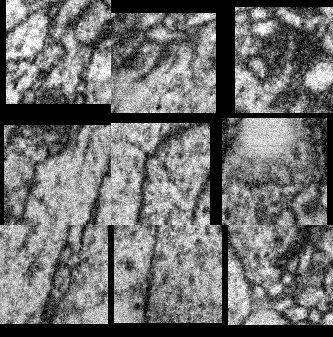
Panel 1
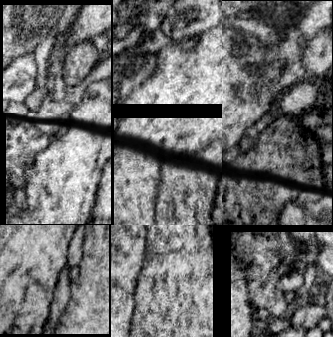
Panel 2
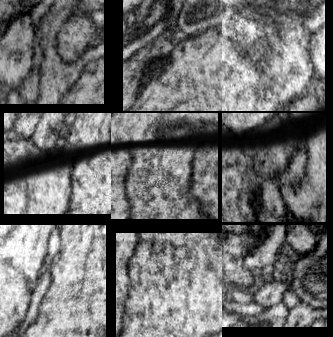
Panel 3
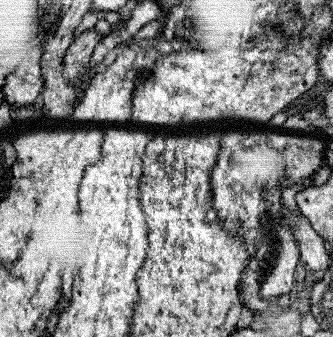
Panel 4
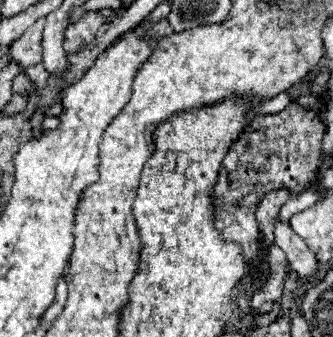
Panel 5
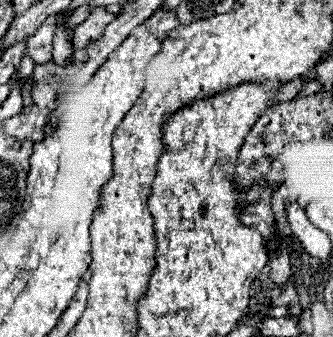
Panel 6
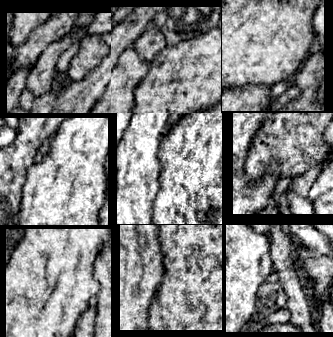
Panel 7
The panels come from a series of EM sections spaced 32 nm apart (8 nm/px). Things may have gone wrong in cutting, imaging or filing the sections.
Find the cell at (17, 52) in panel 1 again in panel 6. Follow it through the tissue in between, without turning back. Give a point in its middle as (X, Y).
(39, 46)

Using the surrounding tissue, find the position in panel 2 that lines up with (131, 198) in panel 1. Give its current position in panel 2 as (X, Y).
(150, 182)

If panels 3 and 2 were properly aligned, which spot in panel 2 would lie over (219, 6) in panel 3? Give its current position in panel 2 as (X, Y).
(203, 12)

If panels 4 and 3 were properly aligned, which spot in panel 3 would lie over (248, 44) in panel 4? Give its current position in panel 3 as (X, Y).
(240, 17)

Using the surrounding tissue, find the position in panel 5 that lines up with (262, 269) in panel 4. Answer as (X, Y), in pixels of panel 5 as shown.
(255, 278)

